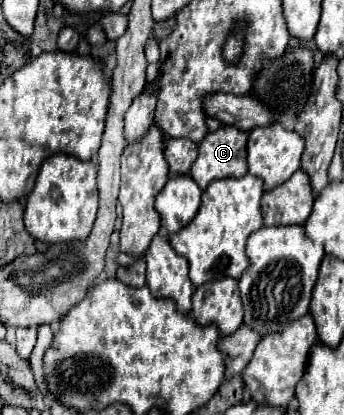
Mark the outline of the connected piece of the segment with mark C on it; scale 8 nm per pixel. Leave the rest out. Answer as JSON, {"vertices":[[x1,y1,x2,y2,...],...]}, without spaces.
{"vertices":[[223,126,209,132,199,144,199,156,191,168,191,178,201,190,209,186,211,180,227,176,247,174,247,134,235,126]]}

